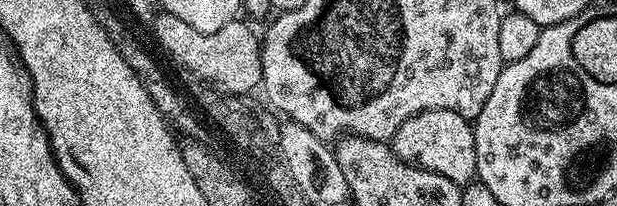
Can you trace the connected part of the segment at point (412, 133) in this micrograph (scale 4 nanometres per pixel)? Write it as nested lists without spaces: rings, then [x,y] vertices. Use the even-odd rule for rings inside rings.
[[[436,108],[420,112],[416,116],[408,116],[408,120],[404,120],[400,128],[396,128],[392,149],[401,162],[417,166],[420,170],[436,172],[459,184],[475,181],[478,173],[474,127],[471,119],[460,116],[460,112],[448,112],[444,108]]]

